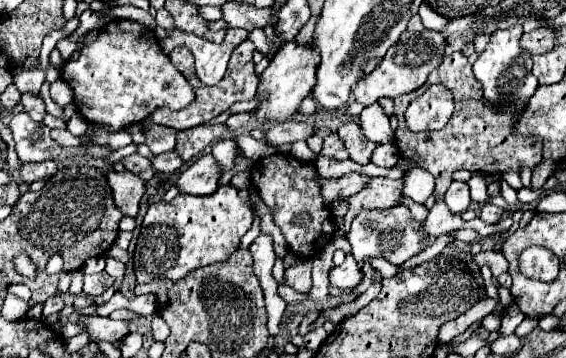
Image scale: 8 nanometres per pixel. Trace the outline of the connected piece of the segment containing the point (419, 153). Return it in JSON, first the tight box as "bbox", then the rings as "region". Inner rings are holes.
{"bbox":[395,53,543,199],"region":[[[463,53],[447,55],[443,65],[435,71],[435,75],[429,75],[427,82],[421,89],[401,95],[395,99],[395,117],[399,121],[399,127],[395,131],[395,143],[403,157],[415,159],[423,169],[427,169],[437,185],[435,195],[437,199],[443,199],[445,189],[449,187],[451,173],[457,169],[469,169],[469,171],[481,171],[487,175],[499,175],[503,171],[519,171],[519,169],[535,169],[543,159],[543,147],[539,145],[539,137],[523,137],[513,135],[515,125],[521,117],[519,113],[509,113],[511,109],[491,109],[491,105],[483,105],[483,89],[479,89],[479,81],[475,81],[473,69]],[[431,83],[445,85],[455,99],[455,111],[449,119],[449,125],[445,125],[441,131],[425,131],[425,133],[413,133],[405,125],[405,109],[407,105],[422,95]]]}

